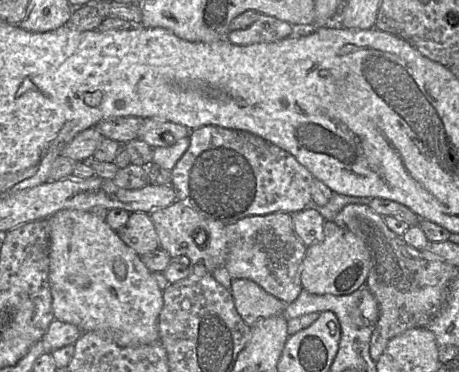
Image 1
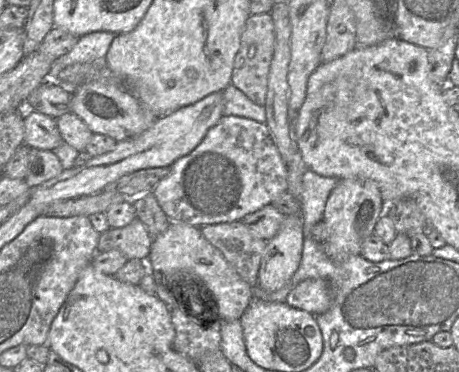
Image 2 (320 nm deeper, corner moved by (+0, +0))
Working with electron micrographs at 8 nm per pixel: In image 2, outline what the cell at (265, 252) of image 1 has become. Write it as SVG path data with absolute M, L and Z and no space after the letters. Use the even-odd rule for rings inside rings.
M242 221L206 225L200 230L243 280L252 288L258 286L258 273L267 241L253 236Z

